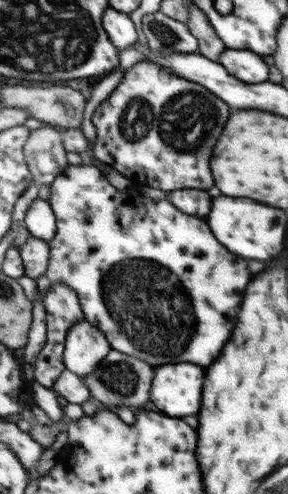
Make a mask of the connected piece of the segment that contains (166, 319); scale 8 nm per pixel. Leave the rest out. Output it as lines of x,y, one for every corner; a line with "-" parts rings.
92,165
66,166
49,186
47,202
53,209
57,230
47,242
49,258
46,272
35,280
39,297
32,302
32,328
23,346
24,362
31,364
45,341
43,294
49,286
63,284
77,294
85,321
97,327
114,350
140,358
152,366
176,362
194,362
198,366
212,364
234,328
238,306
243,298
238,294
244,292
252,278
246,262
218,244
206,220
184,214
166,200
143,199
132,188
116,190

